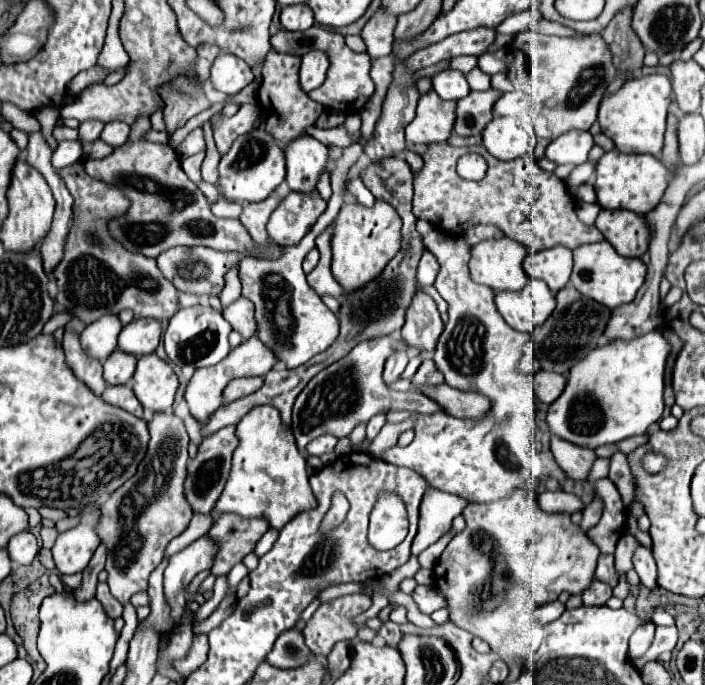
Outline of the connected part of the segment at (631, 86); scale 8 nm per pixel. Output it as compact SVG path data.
M643 75L629 79L617 93L607 93L599 103L597 121L601 131L621 153L649 153L657 157L663 149L665 117L671 103L671 83L667 75Z

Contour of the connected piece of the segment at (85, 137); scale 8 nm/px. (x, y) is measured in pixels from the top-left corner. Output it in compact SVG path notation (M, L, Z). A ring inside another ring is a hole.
M97 119L85 121L85 123L79 127L81 141L95 141L95 139L99 139L99 135L101 135L103 127L105 127L105 123L103 123L103 121L97 121Z

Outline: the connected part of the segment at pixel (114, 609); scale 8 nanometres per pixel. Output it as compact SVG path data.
M99 583L99 585L97 585L97 595L95 595L95 599L103 605L105 613L107 613L110 618L114 619L122 615L123 606L119 605L119 601L109 593L107 583Z

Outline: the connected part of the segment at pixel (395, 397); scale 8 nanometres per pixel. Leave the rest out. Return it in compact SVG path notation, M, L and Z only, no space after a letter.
M395 335L377 337L371 341L363 341L353 347L343 359L335 361L331 367L325 367L319 375L315 375L307 387L299 393L293 405L293 421L291 429L297 441L297 449L307 457L305 445L313 441L319 435L335 435L335 437L347 437L359 423L369 423L369 419L377 413L389 413L389 411L409 411L409 413L435 413L441 411L441 407L425 397L419 391L399 393L389 389L383 379L381 371L385 365L385 359L391 357L395 351L403 351L407 343L403 339L397 339Z

